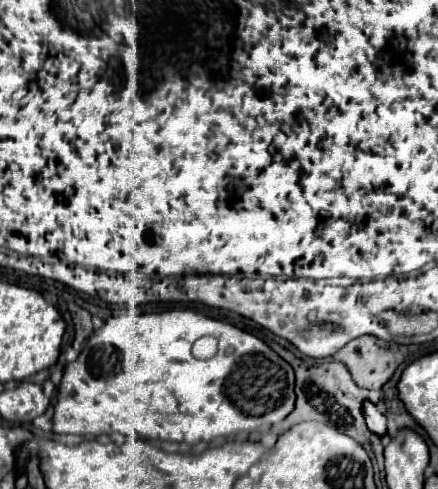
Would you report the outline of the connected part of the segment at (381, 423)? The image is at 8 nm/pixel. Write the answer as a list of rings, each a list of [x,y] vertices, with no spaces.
[[[372,401],[362,403],[362,411],[364,411],[364,419],[368,423],[368,429],[372,433],[386,435],[386,417],[384,417],[384,413]]]

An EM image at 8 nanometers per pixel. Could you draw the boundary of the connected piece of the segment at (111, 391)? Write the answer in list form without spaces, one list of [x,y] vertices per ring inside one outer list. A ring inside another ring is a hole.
[[[192,311],[142,315],[126,313],[110,317],[104,327],[96,329],[92,339],[84,345],[80,357],[66,365],[58,403],[54,407],[52,429],[58,435],[100,437],[122,433],[150,441],[186,441],[190,445],[200,441],[208,443],[216,437],[256,431],[256,427],[262,427],[262,419],[264,425],[284,421],[294,411],[294,381],[294,369],[290,363],[286,363],[262,339],[234,325],[208,319]],[[202,335],[212,335],[218,339],[218,353],[208,361],[200,361],[190,353],[192,343]]]

